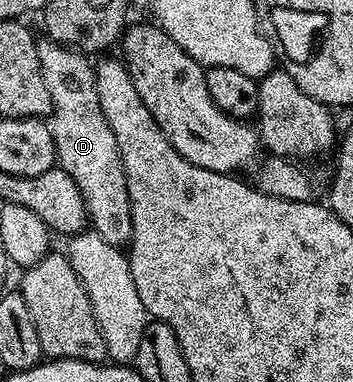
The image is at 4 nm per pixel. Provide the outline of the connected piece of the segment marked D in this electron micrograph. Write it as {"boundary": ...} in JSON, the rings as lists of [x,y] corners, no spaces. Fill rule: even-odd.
{"boundary":[[[46,37],[40,38],[38,45],[37,57],[41,65],[41,77],[45,77],[45,89],[49,89],[51,98],[49,126],[58,166],[62,167],[65,173],[69,173],[69,177],[73,179],[77,189],[81,189],[90,230],[105,237],[105,241],[109,241],[109,245],[122,248],[124,245],[130,244],[131,230],[133,229],[129,189],[125,181],[121,153],[117,149],[117,137],[113,137],[113,129],[109,129],[109,121],[105,121],[105,113],[101,113],[101,101],[97,97],[95,69],[92,60],[87,60],[90,58],[84,52],[63,47],[60,43],[54,43]]]}

